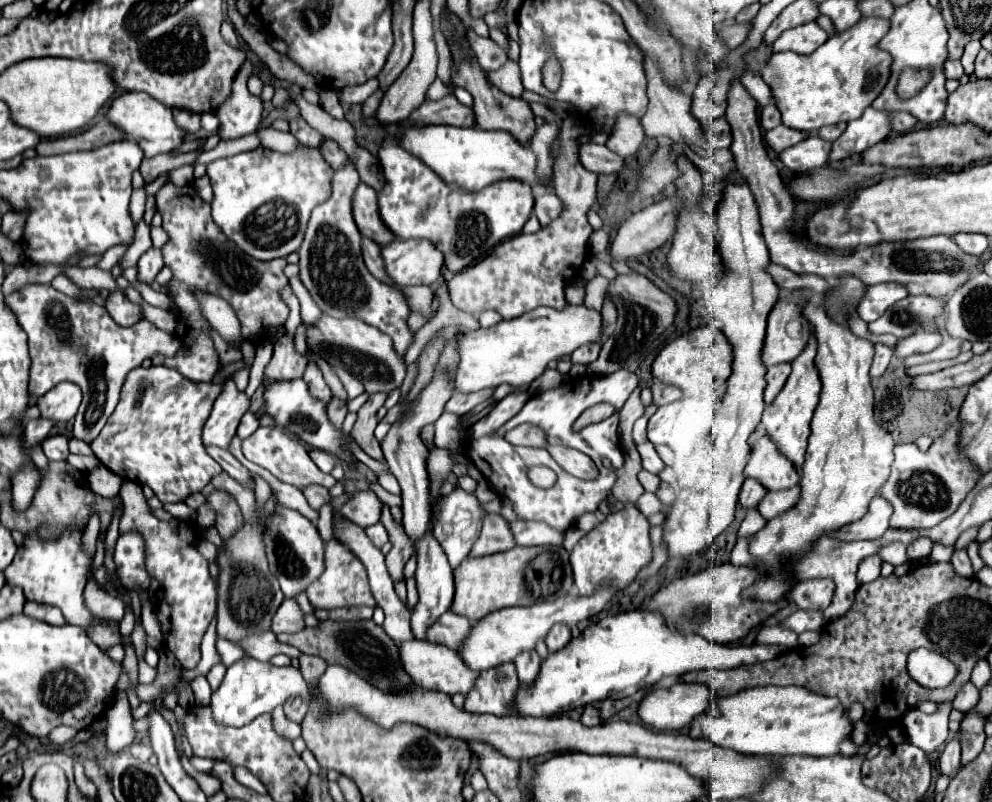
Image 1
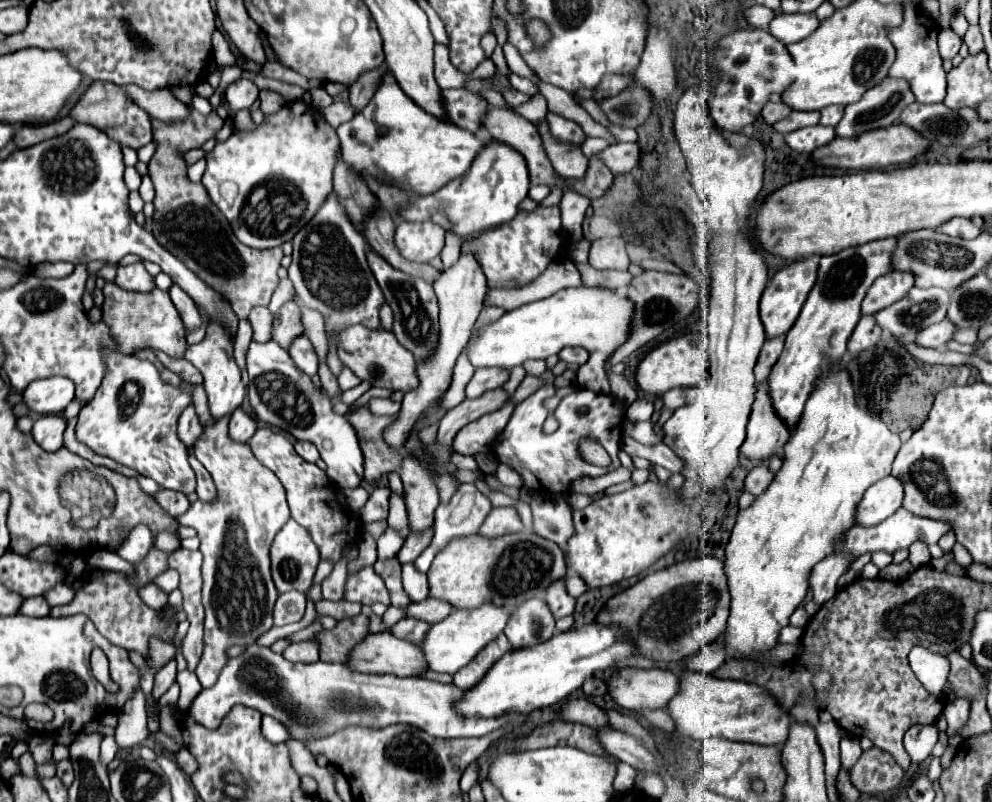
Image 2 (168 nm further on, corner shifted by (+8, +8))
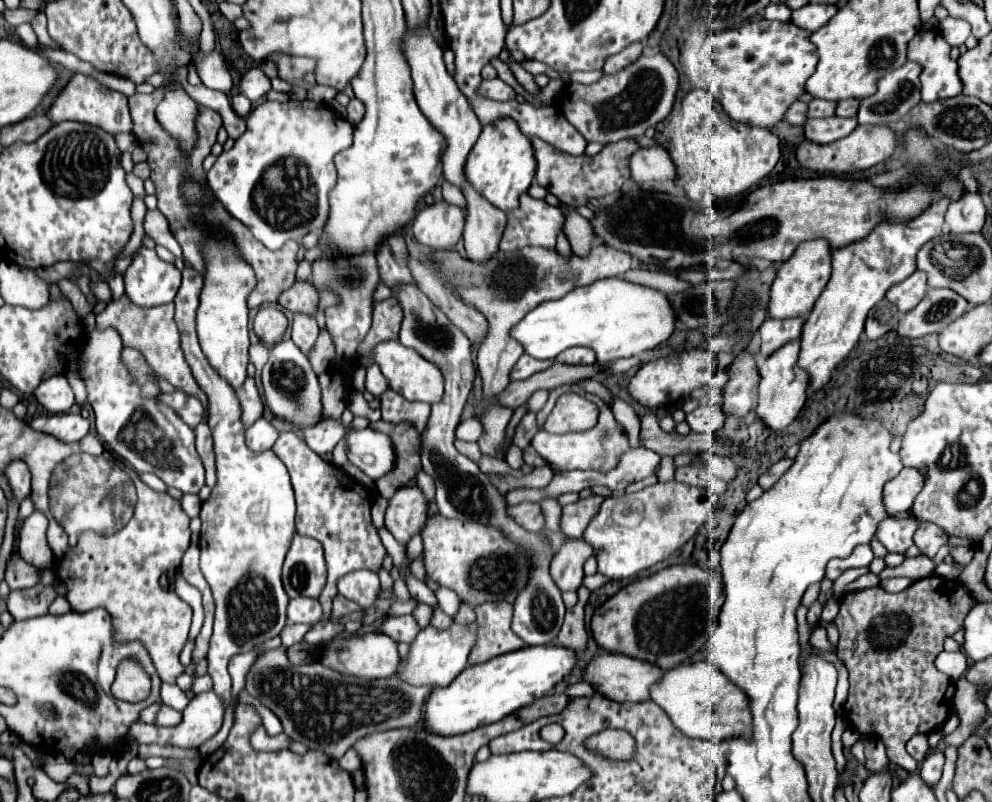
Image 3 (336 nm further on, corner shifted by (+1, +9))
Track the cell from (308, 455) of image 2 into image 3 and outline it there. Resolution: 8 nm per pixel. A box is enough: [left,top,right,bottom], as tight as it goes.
[303,421,343,455]

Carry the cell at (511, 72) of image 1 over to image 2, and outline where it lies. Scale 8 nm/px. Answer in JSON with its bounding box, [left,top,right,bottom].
[510,74,536,96]

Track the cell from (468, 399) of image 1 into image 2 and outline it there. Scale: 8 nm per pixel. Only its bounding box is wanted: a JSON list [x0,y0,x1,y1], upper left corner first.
[466,366,510,398]

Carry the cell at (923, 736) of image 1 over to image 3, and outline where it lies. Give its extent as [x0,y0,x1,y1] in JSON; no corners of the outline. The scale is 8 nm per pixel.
[907,733,929,763]

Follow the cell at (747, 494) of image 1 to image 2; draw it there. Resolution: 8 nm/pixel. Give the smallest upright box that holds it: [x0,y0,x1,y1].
[744,464,774,496]

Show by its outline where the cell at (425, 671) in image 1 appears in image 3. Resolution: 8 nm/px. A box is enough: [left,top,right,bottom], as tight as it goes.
[319,633,401,679]

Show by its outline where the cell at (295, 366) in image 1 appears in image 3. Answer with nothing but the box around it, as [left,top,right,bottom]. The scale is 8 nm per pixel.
[279,281,319,317]

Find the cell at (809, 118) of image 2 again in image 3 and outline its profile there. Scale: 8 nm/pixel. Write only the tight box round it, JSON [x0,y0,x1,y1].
[807,99,835,119]

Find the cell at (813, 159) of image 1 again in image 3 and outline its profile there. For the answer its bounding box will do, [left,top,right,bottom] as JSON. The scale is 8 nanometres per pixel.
[805,115,855,143]

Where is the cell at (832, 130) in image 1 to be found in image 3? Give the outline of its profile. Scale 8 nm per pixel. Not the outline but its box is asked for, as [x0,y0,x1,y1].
[835,99,859,117]

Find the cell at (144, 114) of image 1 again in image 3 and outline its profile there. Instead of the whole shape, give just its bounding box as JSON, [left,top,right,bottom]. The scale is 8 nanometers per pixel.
[47,73,131,135]

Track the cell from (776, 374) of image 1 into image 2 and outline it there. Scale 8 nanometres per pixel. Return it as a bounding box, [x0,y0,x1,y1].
[754,334,786,384]

